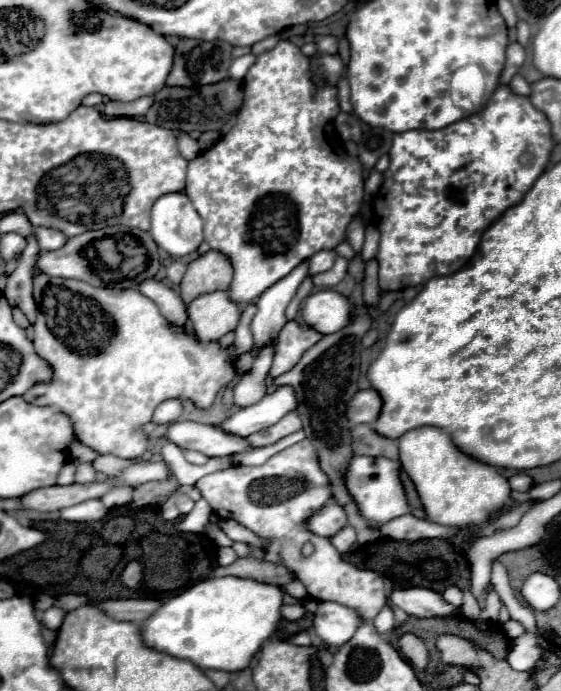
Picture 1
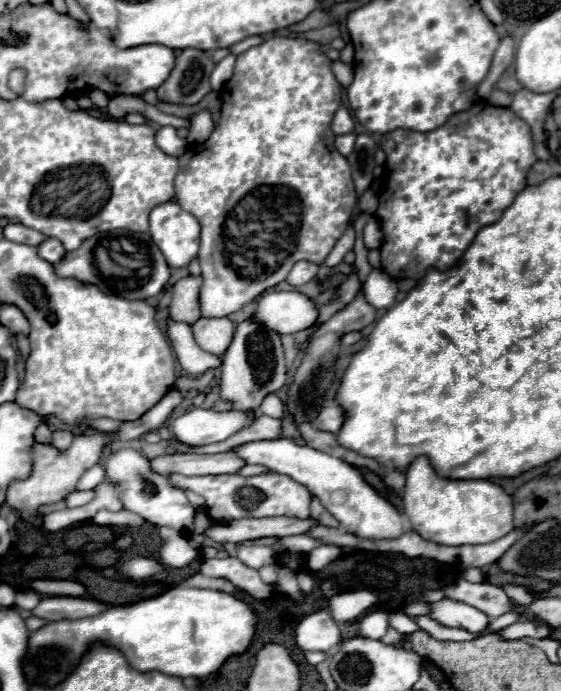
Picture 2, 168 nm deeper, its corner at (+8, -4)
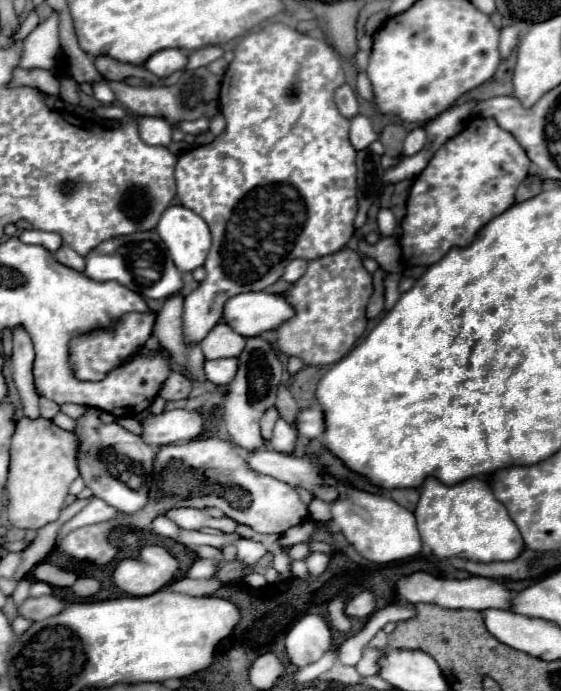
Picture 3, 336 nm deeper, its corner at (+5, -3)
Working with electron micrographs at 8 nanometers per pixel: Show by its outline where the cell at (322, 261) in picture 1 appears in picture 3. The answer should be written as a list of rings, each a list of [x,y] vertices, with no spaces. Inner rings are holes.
[[[294,260],[294,262],[290,262],[288,266],[286,266],[286,270],[284,270],[284,280],[286,282],[296,282],[298,278],[302,278],[302,274],[306,272],[306,266],[308,266],[308,262],[306,260]]]

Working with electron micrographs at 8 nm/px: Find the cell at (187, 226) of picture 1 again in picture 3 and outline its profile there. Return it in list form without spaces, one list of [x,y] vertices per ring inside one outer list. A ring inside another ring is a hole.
[[[180,204],[168,206],[160,216],[156,232],[178,270],[192,272],[204,264],[212,240],[206,222],[196,212]]]

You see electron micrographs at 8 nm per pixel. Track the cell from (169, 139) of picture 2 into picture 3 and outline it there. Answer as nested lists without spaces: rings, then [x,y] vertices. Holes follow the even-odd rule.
[[[144,116],[140,120],[140,136],[146,144],[152,146],[168,146],[172,142],[172,126],[164,118],[156,116]]]

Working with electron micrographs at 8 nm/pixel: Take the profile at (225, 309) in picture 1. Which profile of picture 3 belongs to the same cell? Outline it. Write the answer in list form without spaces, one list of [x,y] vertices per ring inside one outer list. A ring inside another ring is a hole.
[[[220,322],[210,330],[210,334],[200,342],[200,348],[204,352],[204,358],[216,360],[216,358],[228,358],[228,356],[238,356],[244,350],[246,338],[240,334],[234,334],[226,322]]]

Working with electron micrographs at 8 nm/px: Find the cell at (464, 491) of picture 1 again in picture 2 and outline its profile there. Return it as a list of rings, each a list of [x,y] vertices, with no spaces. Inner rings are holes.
[[[419,457],[407,469],[407,483],[403,493],[405,515],[413,529],[427,541],[439,545],[479,545],[491,543],[513,531],[513,503],[511,497],[493,481],[469,479],[451,481],[435,473],[427,457]]]

